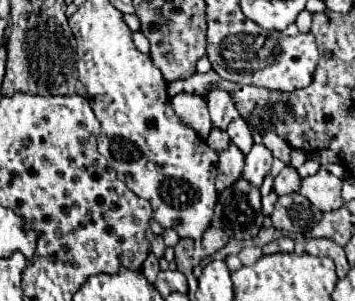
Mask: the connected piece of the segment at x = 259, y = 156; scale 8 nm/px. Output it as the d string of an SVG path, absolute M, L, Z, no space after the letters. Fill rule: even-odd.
M254 145L252 151L246 155L246 165L244 165L242 177L248 183L252 183L254 187L260 187L262 181L264 181L264 177L270 171L272 159L274 159L272 153L264 145Z

